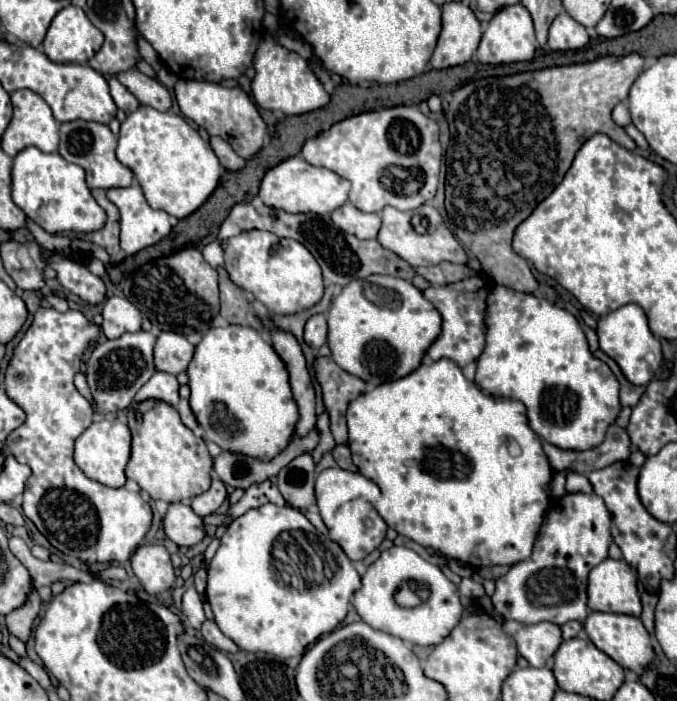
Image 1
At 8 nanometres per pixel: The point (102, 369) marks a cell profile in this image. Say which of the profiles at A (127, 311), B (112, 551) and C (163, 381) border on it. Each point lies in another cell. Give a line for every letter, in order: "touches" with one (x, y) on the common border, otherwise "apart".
A: touches (124, 333)
B: touches (93, 408)
C: touches (143, 384)

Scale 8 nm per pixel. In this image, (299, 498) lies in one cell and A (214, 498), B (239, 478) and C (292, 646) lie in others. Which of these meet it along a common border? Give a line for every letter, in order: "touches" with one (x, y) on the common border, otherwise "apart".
A: apart
B: touches (291, 460)
C: touches (295, 507)

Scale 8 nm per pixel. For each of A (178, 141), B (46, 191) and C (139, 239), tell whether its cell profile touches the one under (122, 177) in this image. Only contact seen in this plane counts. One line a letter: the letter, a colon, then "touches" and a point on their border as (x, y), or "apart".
A: touches (119, 160)
B: touches (77, 165)
C: touches (120, 187)

